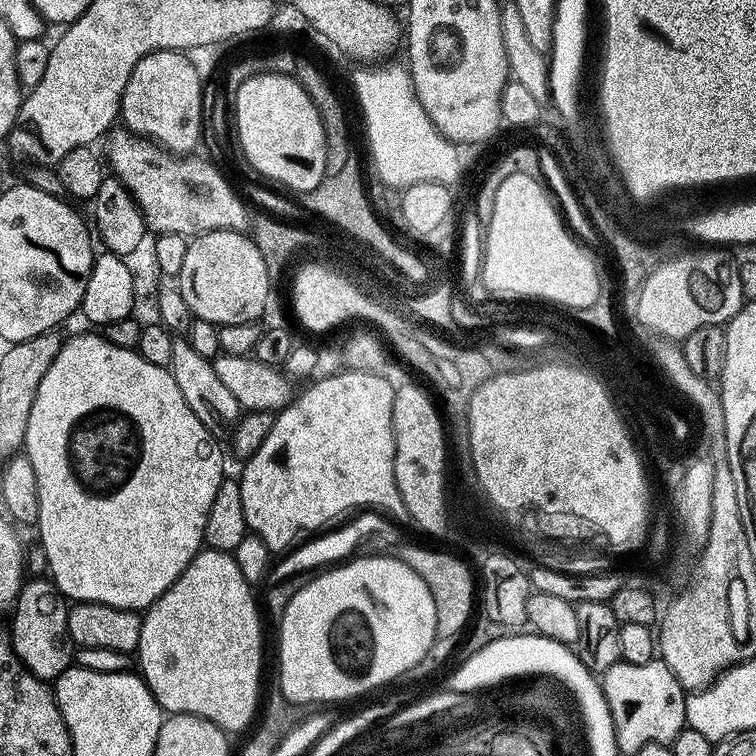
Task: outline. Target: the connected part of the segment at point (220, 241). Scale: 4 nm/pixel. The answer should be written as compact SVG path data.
M230 228L202 232L189 239L178 285L193 317L215 326L247 324L260 318L256 316L263 314L270 289L266 265L253 237Z

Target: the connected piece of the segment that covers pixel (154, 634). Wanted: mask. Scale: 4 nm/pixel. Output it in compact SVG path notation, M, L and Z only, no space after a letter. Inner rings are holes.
M205 547L197 552L196 557L186 565L184 573L143 613L140 622L140 646L138 649L140 668L138 667L138 672L144 677L144 682L152 691L153 698L160 703L161 709L165 713L189 712L191 716L201 716L214 722L228 734L242 731L252 719L254 719L253 721L257 719L256 699L260 696L260 612L256 609L256 600L252 597L252 592L253 589L246 582L246 578L242 578L242 570L238 570L238 562L233 553L219 552Z

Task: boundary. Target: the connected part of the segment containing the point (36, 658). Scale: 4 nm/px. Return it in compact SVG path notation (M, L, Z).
M29 579L21 587L12 616L12 648L17 661L33 676L45 682L55 681L70 664L68 609L65 597L56 590L51 579Z

